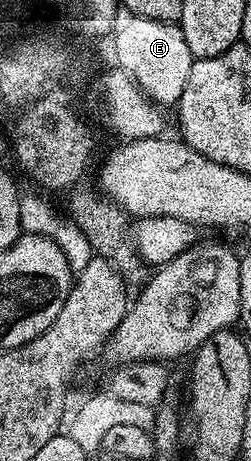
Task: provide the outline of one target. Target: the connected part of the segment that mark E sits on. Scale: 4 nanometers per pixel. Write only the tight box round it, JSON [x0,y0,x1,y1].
[113,16,193,105]

